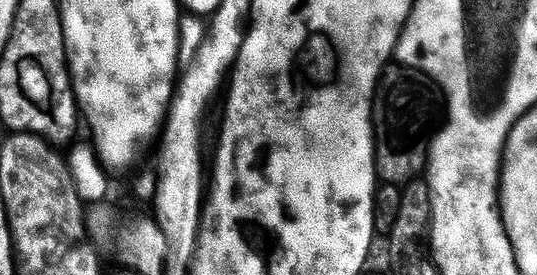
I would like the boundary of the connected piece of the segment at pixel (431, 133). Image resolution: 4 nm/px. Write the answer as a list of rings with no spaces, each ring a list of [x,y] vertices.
[[[403,65],[389,66],[381,75],[372,99],[372,134],[376,136],[376,147],[384,147],[386,155],[428,157],[445,119],[445,100],[428,76]]]

